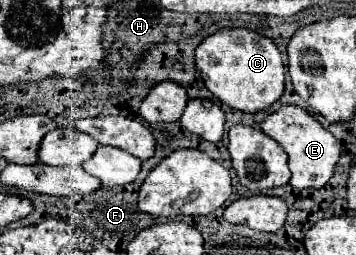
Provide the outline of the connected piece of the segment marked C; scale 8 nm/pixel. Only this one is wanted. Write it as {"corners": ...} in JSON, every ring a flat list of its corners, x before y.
{"corners":[[224,28,196,48,196,68,206,88,230,108,246,114,268,110,284,94,284,64,278,46,246,28]]}

